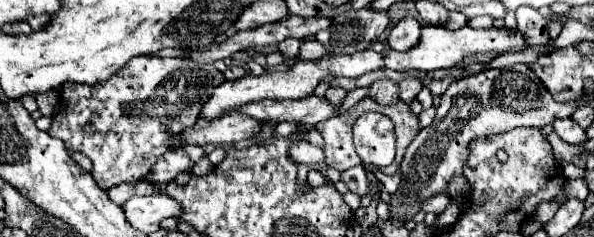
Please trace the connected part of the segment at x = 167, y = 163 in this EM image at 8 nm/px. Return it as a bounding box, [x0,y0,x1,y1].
[145,151,193,183]

